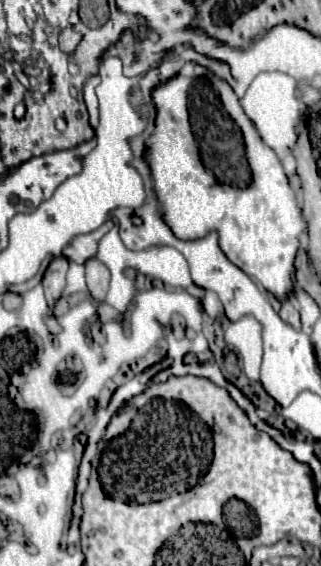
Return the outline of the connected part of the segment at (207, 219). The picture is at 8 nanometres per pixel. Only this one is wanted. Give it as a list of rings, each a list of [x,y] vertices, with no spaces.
[[[195,66],[191,78],[177,76],[167,84],[157,86],[153,102],[157,106],[157,120],[147,142],[147,162],[151,166],[153,186],[163,208],[163,218],[167,218],[173,234],[181,240],[196,240],[211,231],[219,232],[221,250],[235,266],[259,282],[279,302],[291,298],[297,282],[295,256],[301,248],[299,238],[305,232],[305,220],[279,158],[263,144],[231,86],[215,78],[207,68]]]

